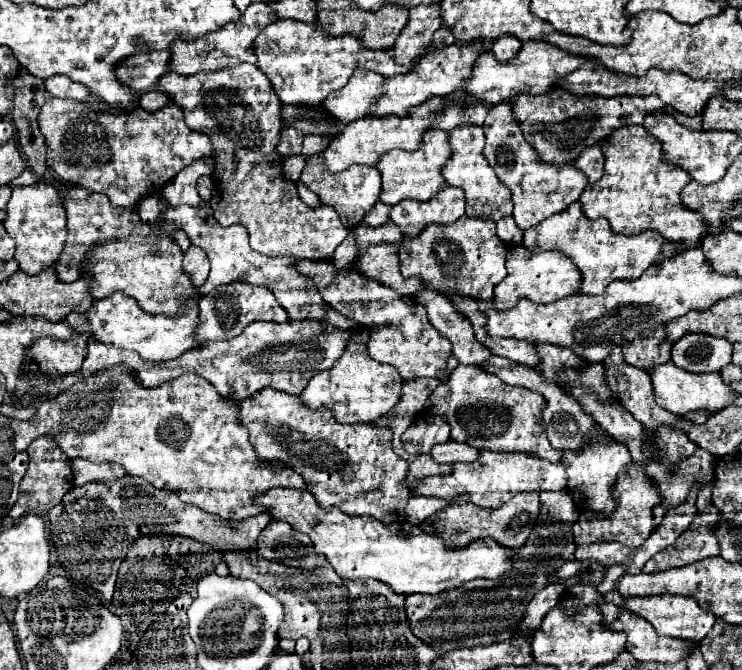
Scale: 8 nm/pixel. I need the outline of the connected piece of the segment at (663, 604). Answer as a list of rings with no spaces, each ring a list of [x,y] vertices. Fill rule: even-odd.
[[[611,566],[611,568],[607,568],[603,586],[597,588],[597,590],[605,596],[607,602],[613,602],[613,604],[617,604],[617,606],[621,606],[621,608],[625,608],[625,610],[631,610],[631,612],[643,616],[645,620],[649,620],[649,622],[655,626],[657,634],[661,634],[661,636],[693,638],[695,642],[699,642],[699,640],[703,640],[703,638],[709,634],[709,630],[713,628],[713,624],[715,624],[717,618],[715,618],[713,614],[709,614],[707,610],[701,610],[701,606],[697,604],[695,598],[667,594],[667,596],[651,596],[651,598],[629,598],[629,600],[623,600],[623,598],[617,594],[617,590],[615,590],[615,580],[617,580],[619,576],[622,576],[623,572],[625,572],[625,570],[623,570],[621,566]]]

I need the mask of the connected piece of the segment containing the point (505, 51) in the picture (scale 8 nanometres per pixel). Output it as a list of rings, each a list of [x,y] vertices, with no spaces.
[[[501,36],[501,38],[497,38],[493,42],[491,52],[493,52],[493,56],[499,62],[507,62],[507,60],[511,60],[519,52],[519,48],[521,48],[521,42],[517,38],[513,38],[513,36]]]

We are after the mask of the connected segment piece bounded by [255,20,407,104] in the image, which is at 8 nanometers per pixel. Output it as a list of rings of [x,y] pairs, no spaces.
[[[275,20],[255,38],[257,66],[267,74],[277,98],[283,104],[319,104],[331,92],[341,90],[357,68],[373,70],[385,78],[405,74],[389,50],[367,50],[349,34],[333,38],[319,24],[303,24],[299,20]]]

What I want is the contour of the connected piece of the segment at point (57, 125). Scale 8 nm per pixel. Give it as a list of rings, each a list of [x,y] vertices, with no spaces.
[[[49,98],[39,114],[39,130],[47,142],[47,166],[53,168],[63,180],[87,188],[91,192],[105,194],[117,208],[135,208],[147,194],[163,190],[185,166],[197,158],[211,156],[211,142],[205,134],[187,128],[183,112],[177,104],[169,104],[163,110],[147,112],[135,108],[127,114],[111,114],[101,110],[87,110],[87,104],[63,98]]]

